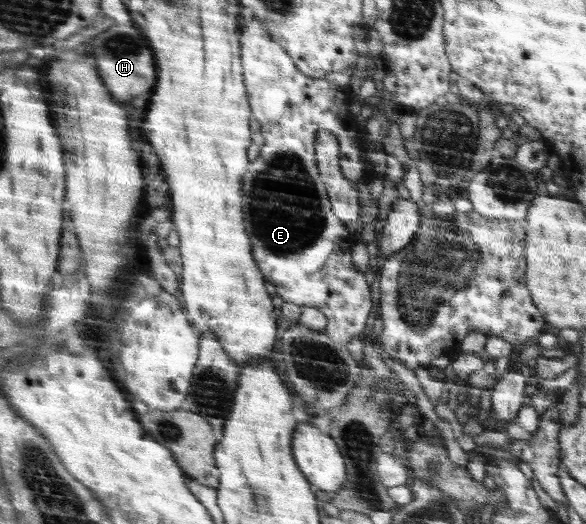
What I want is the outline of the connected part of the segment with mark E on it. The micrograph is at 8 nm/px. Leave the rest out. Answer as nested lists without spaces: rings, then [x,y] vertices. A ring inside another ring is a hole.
[[[243,17],[240,40],[244,40],[244,76],[248,76],[248,92],[252,92],[252,116],[260,123],[260,132],[266,140],[266,144],[260,147],[260,156],[250,162],[248,173],[242,180],[243,222],[245,232],[250,232],[252,256],[260,272],[273,283],[277,295],[284,302],[317,308],[327,318],[327,328],[323,333],[334,342],[352,344],[356,336],[369,332],[368,320],[372,320],[372,312],[376,312],[376,300],[372,300],[372,284],[368,284],[368,276],[354,267],[350,250],[340,250],[344,239],[349,239],[349,232],[347,224],[332,212],[324,182],[317,170],[314,144],[318,130],[326,130],[336,136],[341,155],[340,169],[354,188],[360,179],[371,182],[375,178],[371,162],[364,164],[364,156],[360,156],[361,136],[366,131],[360,127],[359,119],[351,114],[354,96],[352,76],[356,76],[356,69],[360,69],[361,65],[330,71],[320,78],[306,76],[296,68],[291,55],[268,36],[266,28],[256,18],[248,22]],[[334,256],[346,256],[348,266],[324,266],[328,260],[334,262]]]

